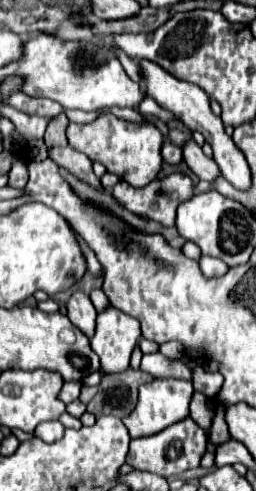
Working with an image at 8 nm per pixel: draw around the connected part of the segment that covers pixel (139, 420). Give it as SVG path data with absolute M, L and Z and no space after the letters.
M156 378L148 384L140 386L138 404L136 404L134 412L128 418L124 418L122 422L126 424L132 438L156 434L156 432L164 430L166 426L170 426L170 424L188 416L188 404L192 400L192 394L194 394L194 388L192 388L190 380L174 380L174 378L160 380L160 378Z

